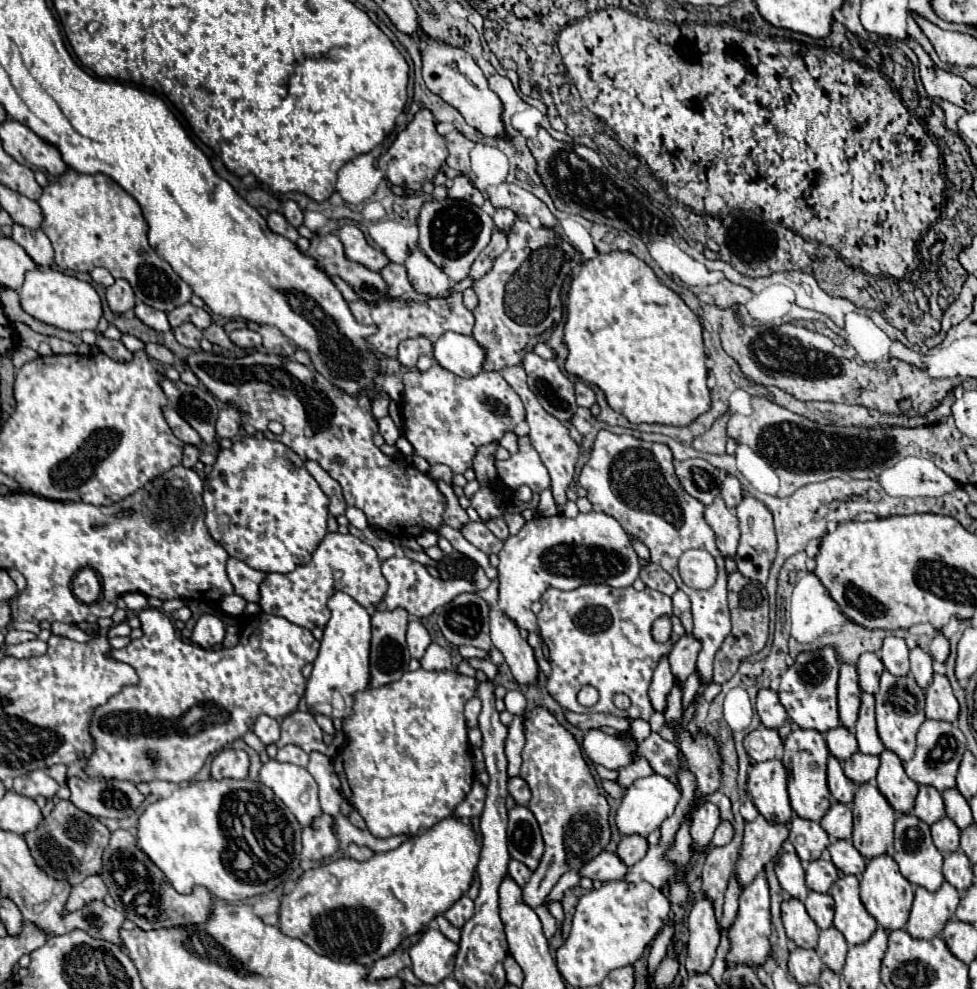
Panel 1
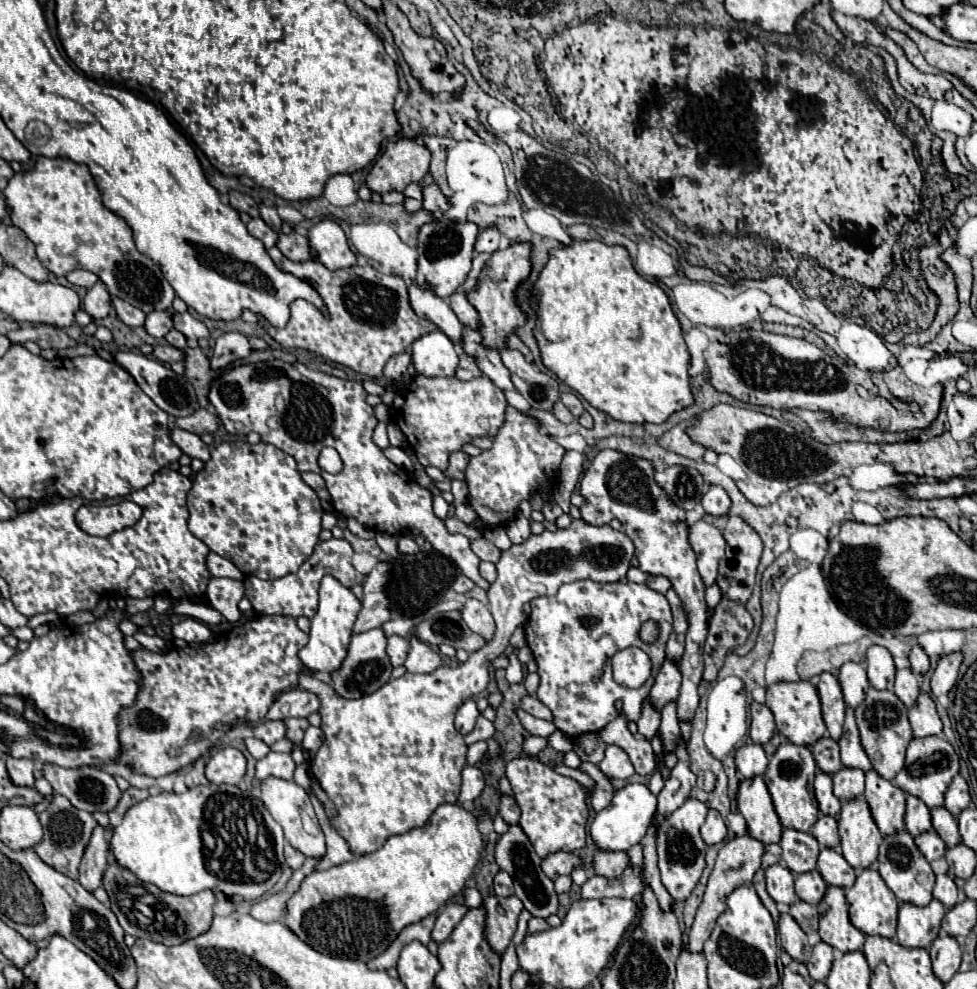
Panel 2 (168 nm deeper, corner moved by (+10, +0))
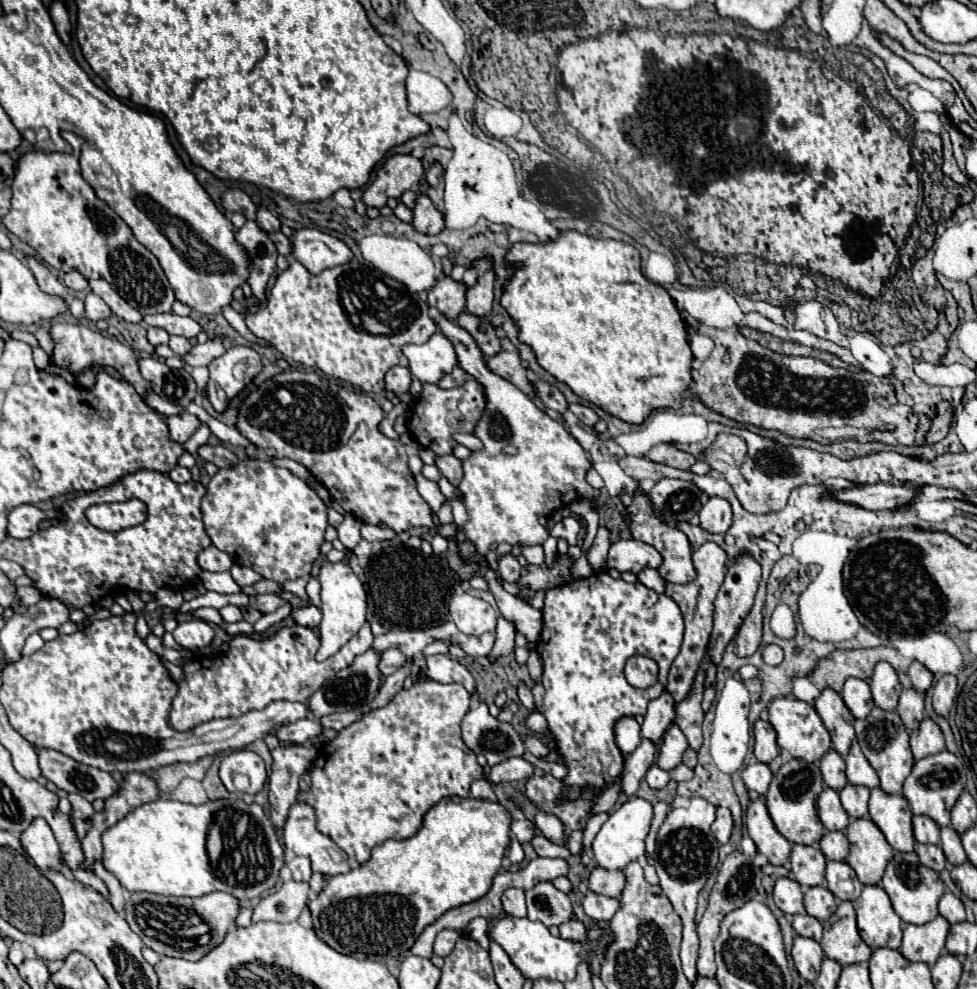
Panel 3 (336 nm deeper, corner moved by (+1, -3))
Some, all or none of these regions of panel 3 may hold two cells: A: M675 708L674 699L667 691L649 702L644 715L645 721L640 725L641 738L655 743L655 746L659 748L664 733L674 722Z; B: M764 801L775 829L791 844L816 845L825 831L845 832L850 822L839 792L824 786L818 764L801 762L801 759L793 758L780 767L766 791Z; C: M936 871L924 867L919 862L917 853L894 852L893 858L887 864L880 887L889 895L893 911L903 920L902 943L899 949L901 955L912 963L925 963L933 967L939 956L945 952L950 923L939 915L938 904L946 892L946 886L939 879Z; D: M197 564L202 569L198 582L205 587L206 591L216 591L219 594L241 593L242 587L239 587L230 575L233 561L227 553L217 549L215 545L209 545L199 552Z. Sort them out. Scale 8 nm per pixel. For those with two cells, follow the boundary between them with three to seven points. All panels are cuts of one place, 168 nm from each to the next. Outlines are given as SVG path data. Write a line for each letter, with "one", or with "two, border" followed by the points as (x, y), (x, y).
A: one
B: two, border (824, 786), (816, 799), (815, 806), (821, 826), (825, 830)
C: two, border (939, 915), (923, 924), (904, 924)
D: two, border (202, 570), (227, 570), (229, 572)

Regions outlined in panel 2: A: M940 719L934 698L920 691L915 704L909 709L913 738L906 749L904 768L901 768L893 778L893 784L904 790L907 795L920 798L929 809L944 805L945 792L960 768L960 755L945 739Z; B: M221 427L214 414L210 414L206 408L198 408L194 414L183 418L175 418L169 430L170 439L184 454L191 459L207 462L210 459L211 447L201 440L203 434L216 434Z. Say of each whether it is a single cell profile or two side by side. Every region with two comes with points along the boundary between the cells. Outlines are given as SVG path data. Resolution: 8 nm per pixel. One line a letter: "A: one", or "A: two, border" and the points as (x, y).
A: two, border (943, 736), (924, 735), (913, 737)
B: two, border (172, 425), (196, 433), (200, 437)

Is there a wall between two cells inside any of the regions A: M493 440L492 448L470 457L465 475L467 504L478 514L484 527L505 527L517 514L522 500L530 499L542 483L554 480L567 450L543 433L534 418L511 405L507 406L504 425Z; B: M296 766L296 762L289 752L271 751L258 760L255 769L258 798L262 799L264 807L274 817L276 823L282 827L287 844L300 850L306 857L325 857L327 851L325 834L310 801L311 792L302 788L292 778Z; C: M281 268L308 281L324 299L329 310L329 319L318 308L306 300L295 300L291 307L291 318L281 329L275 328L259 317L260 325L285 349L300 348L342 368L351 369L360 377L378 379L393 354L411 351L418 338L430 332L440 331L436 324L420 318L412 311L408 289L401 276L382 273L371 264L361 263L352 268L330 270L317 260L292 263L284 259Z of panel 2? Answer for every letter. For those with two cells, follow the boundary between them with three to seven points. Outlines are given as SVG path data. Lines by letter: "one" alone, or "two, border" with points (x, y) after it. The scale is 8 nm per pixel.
A: one
B: two, border (293, 779), (268, 775), (257, 782)
C: one

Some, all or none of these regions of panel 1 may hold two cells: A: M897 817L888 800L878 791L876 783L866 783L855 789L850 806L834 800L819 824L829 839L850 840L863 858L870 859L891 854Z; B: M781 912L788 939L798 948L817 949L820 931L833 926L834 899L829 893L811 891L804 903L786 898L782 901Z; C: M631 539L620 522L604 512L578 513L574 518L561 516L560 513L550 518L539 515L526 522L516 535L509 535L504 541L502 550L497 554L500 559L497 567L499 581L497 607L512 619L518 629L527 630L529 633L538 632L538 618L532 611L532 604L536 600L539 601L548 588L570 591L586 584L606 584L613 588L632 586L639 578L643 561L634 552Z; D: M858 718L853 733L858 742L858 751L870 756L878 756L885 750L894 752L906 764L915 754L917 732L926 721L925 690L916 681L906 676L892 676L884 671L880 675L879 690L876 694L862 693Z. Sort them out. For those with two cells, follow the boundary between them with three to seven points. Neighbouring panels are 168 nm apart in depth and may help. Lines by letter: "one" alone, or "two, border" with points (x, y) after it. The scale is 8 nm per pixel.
A: two, border (850, 806), (852, 814), (852, 833), (850, 839)
B: two, border (804, 903), (807, 915), (820, 930)
C: one
D: two, border (873, 694), (877, 735), (885, 748)

